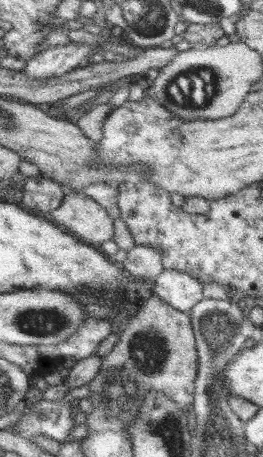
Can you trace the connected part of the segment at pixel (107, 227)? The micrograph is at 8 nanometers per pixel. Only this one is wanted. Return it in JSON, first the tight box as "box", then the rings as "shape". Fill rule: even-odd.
{"box":[49,191,116,246],"shape":[[[68,191],[63,204],[49,214],[57,224],[71,230],[77,238],[89,245],[100,246],[115,238],[116,220],[85,192]]]}

